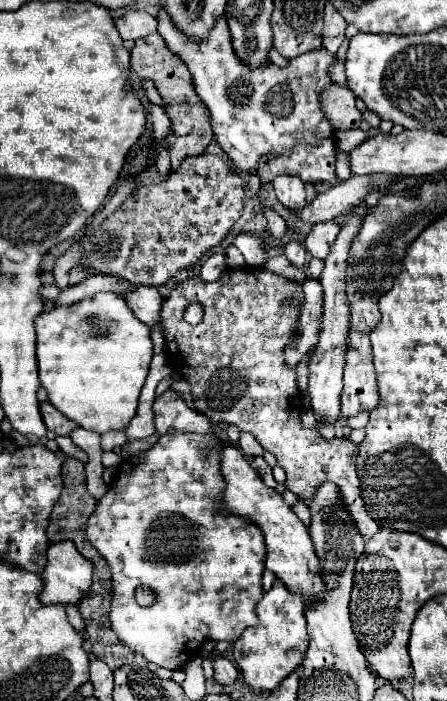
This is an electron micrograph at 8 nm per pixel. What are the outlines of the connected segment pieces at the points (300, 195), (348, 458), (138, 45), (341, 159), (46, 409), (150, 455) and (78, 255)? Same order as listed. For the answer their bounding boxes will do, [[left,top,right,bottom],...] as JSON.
[[271,176,307,212],[161,268,377,540],[131,34,213,170],[337,150,351,180],[41,402,79,436],[87,432,265,670],[53,238,85,288]]

